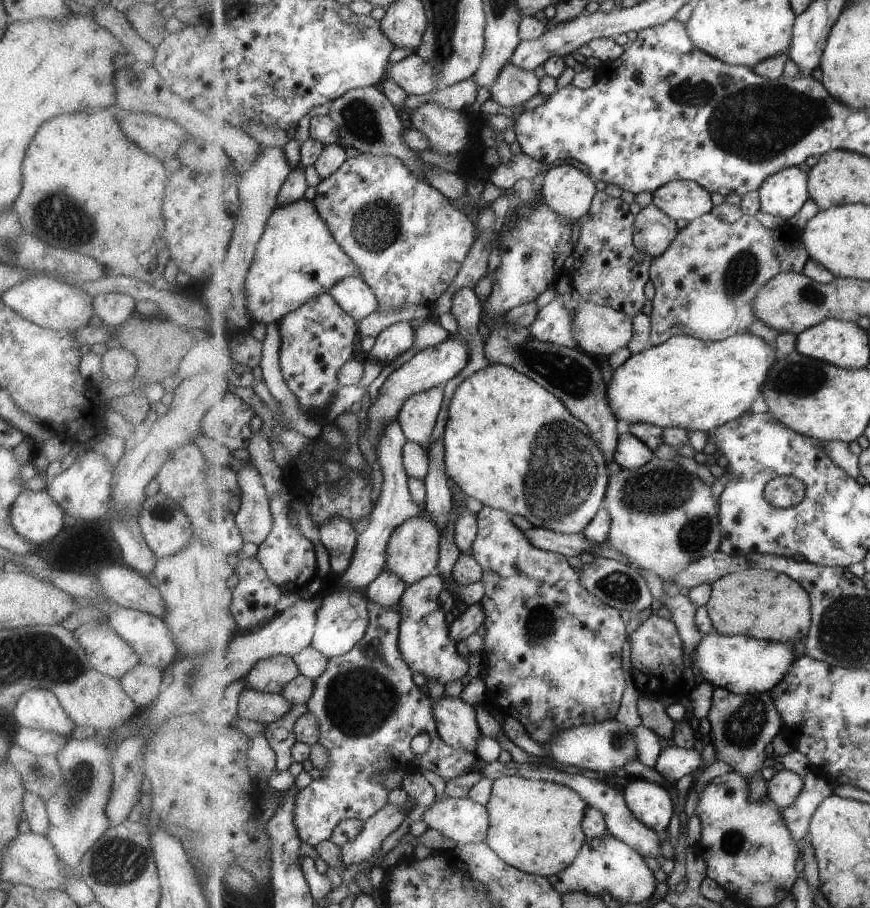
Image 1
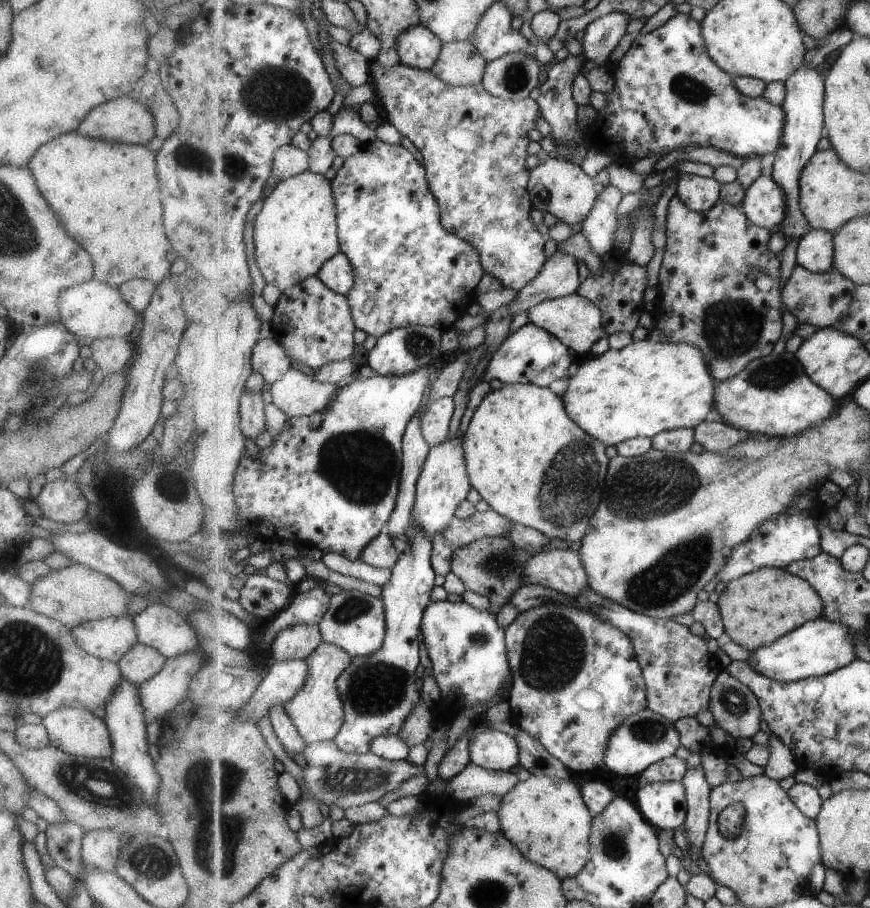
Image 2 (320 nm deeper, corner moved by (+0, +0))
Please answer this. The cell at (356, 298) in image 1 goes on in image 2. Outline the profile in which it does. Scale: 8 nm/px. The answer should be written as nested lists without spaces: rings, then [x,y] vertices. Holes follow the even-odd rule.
[[[342,251],[321,268],[318,276],[325,286],[343,296],[349,296],[349,292],[353,290],[355,280],[357,280],[351,260]]]

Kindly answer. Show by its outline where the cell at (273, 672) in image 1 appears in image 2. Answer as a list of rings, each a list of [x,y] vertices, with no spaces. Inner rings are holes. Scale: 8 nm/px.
[[[318,625],[287,626],[275,638],[271,656],[276,662],[306,660],[324,642]]]

